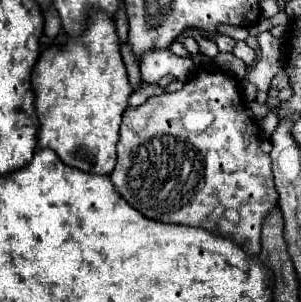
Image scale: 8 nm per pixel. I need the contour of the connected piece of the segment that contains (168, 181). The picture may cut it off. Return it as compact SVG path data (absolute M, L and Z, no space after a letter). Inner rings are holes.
M199 68L193 72L193 80L185 82L179 92L151 96L145 104L127 108L123 114L121 138L117 142L117 166L109 176L121 198L143 216L157 222L205 228L221 238L237 242L251 258L259 256L261 226L267 214L277 206L271 158L259 148L259 134L245 112L239 82L219 68ZM227 210L241 214L237 226L227 220Z

